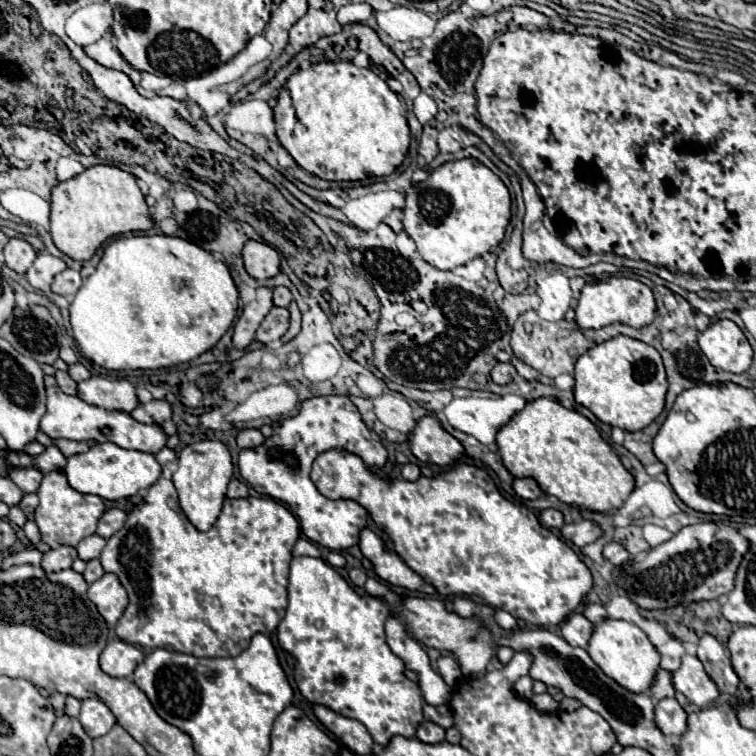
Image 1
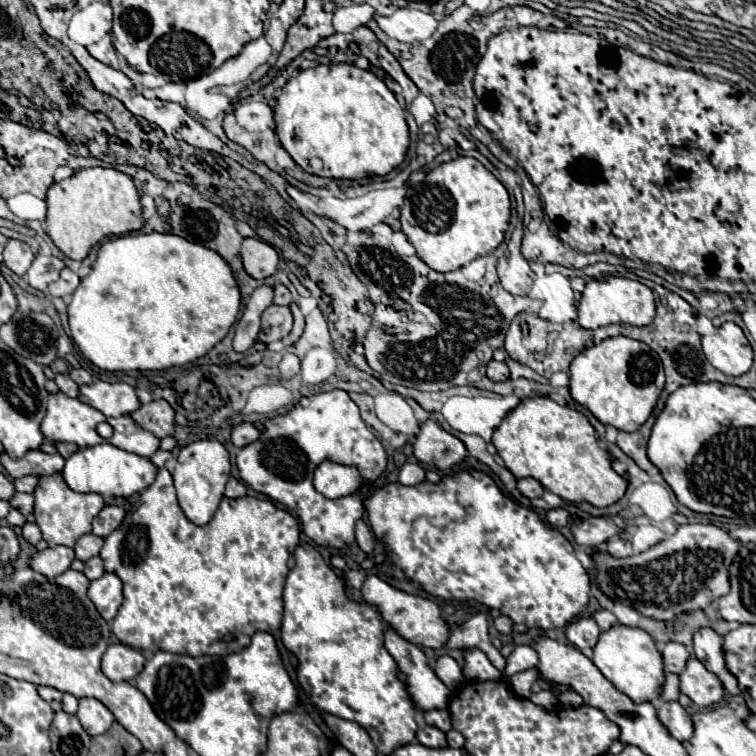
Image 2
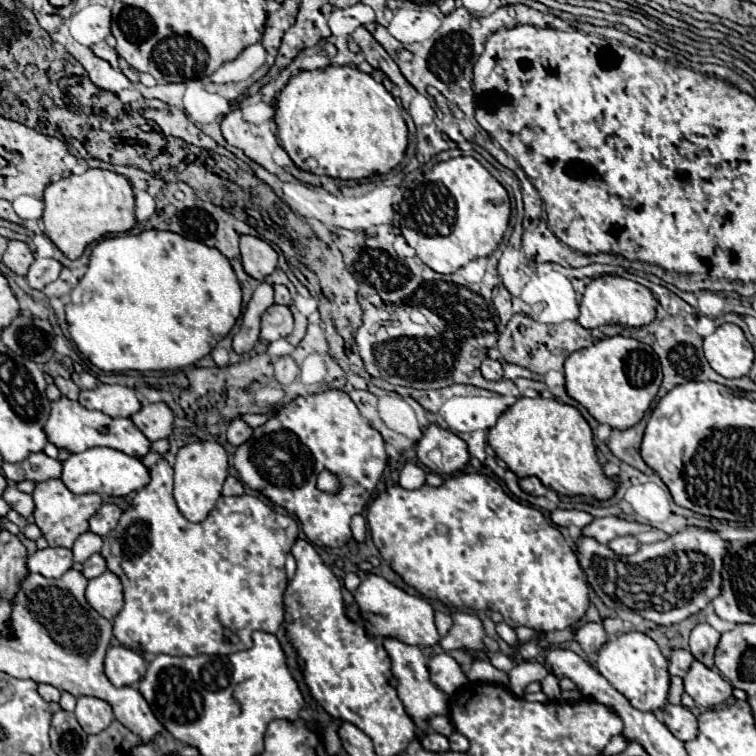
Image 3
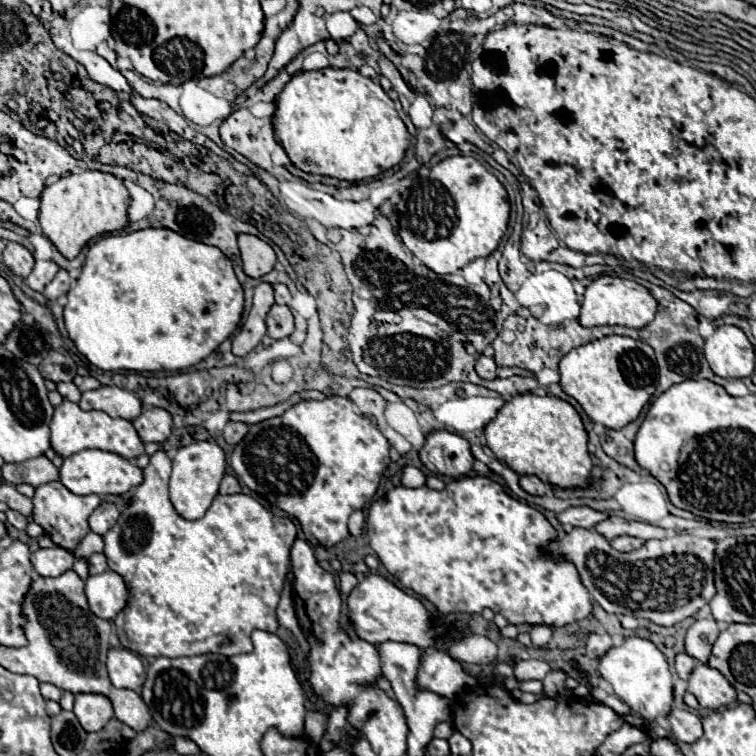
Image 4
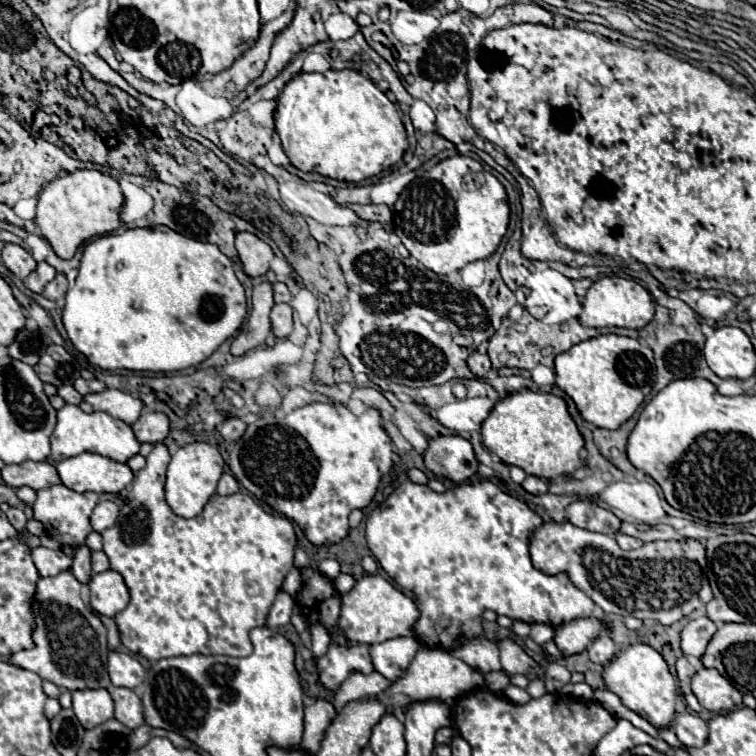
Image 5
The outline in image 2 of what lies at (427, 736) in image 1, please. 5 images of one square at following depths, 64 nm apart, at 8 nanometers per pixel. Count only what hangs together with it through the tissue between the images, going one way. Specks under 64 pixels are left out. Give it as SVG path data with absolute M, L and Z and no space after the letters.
M424 726L418 730L418 742L428 746L428 748L440 748L440 746L446 746L446 734L442 730L438 730L436 726Z

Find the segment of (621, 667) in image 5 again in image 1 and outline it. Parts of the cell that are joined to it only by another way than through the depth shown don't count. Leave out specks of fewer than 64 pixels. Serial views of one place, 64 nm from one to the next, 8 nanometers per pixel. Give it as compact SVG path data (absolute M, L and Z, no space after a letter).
M604 618L594 626L588 642L588 654L610 678L614 678L630 692L648 692L654 674L660 668L660 654L656 652L648 636L636 624L616 618Z

